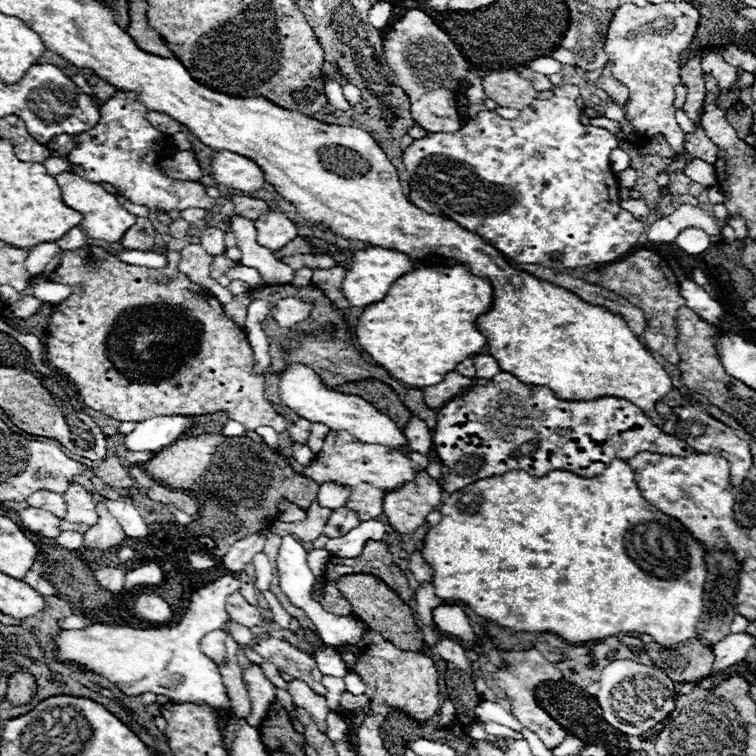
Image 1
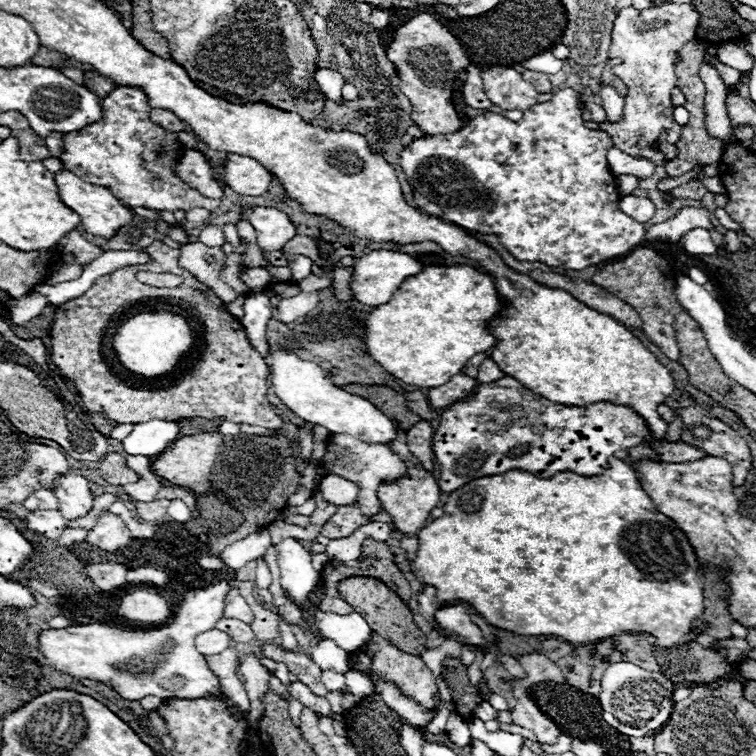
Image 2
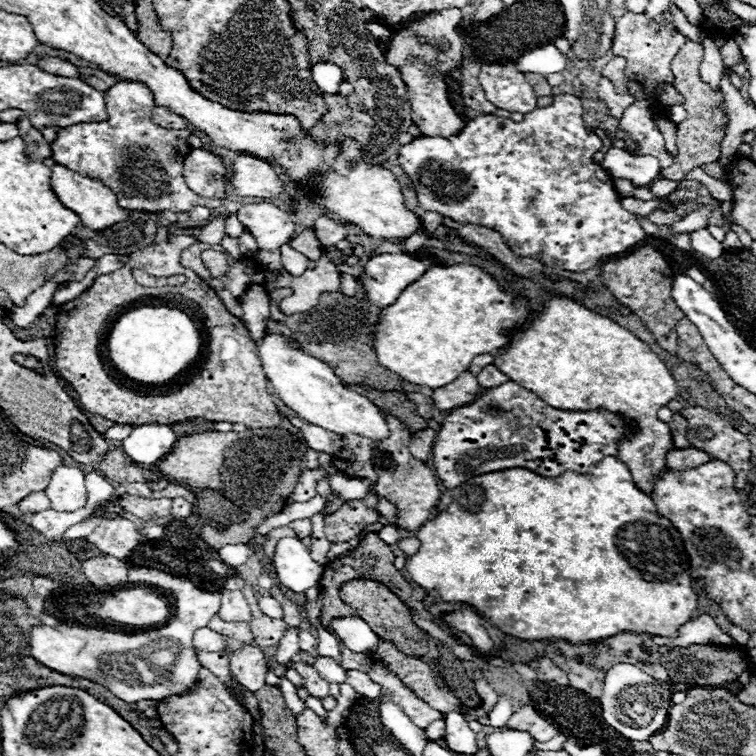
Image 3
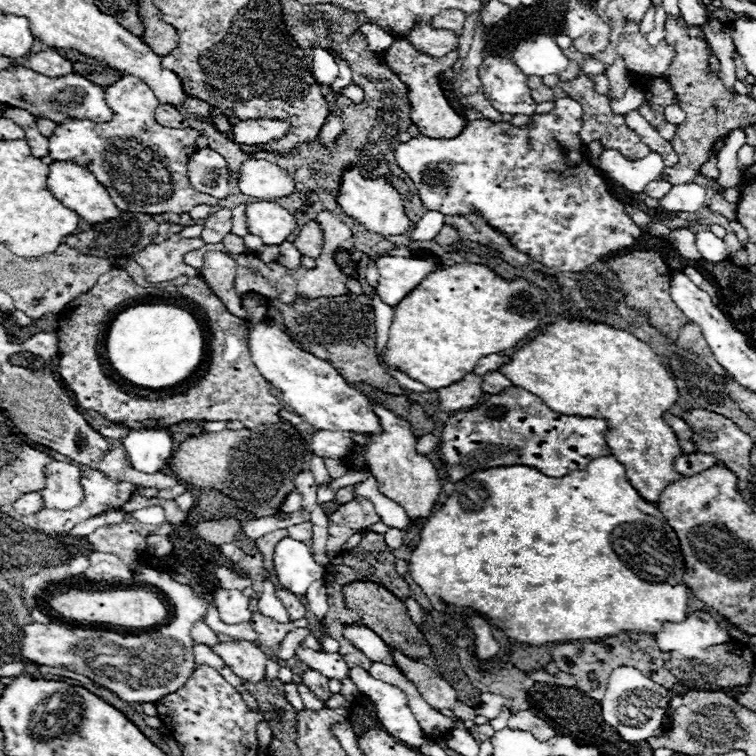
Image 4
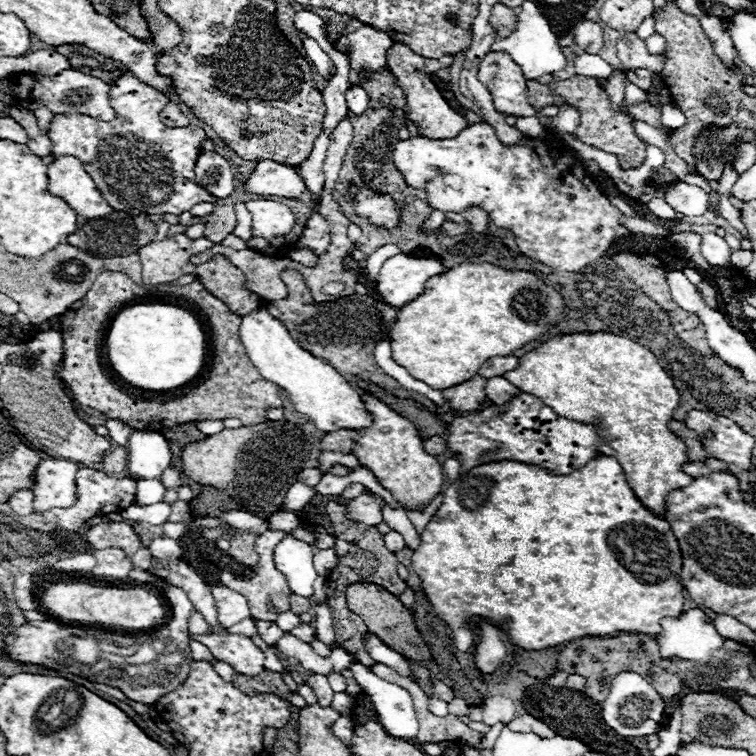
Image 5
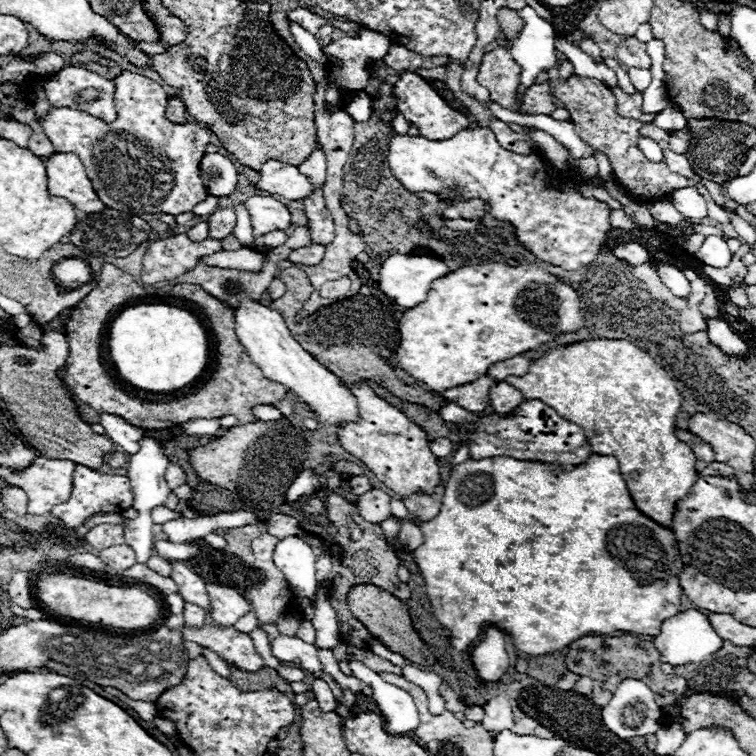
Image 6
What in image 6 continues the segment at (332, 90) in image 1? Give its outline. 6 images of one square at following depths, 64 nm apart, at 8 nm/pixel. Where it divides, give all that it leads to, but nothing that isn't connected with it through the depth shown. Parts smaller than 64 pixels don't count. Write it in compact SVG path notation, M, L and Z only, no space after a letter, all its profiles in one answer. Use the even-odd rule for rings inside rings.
M296 22L290 24L290 32L292 32L292 36L296 38L298 46L300 46L312 60L316 60L322 68L328 68L328 60L326 60L326 56L320 52L322 48L320 48L318 40L316 40L310 32L306 32L306 30L304 30L302 26L298 26Z

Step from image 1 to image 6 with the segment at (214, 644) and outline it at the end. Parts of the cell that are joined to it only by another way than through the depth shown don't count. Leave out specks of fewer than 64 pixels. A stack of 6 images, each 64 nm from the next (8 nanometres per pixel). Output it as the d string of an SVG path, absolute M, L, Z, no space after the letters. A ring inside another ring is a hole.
M186 602L186 608L184 608L184 620L188 626L194 626L194 628L200 628L200 624L206 622L206 612L202 608L198 608L196 604L188 604Z

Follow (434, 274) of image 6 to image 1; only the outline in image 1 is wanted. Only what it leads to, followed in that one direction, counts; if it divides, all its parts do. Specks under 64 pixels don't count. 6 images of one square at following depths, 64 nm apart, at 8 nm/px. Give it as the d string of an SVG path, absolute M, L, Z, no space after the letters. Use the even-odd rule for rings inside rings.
M366 246L362 250L354 250L348 264L346 264L346 276L342 280L342 294L350 302L350 306L364 308L368 304L380 302L388 288L406 272L414 270L414 264L410 262L408 256L394 252L394 250L384 250L378 246Z

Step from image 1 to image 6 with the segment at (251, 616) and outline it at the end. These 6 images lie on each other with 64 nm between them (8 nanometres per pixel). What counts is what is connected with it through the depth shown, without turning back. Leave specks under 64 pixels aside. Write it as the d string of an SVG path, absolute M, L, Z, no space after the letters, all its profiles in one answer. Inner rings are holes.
M206 584L210 602L212 602L212 622L222 624L222 626L234 626L248 610L250 604L246 602L244 596L240 596L236 590L226 588L226 586L216 586L216 584Z

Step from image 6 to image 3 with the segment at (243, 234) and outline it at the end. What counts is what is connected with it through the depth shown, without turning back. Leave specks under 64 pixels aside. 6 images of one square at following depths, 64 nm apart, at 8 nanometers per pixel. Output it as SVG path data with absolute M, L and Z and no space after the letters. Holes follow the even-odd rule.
M230 214L230 218L226 220L226 234L232 236L232 238L240 238L242 232L244 232L244 226L236 218L236 214Z

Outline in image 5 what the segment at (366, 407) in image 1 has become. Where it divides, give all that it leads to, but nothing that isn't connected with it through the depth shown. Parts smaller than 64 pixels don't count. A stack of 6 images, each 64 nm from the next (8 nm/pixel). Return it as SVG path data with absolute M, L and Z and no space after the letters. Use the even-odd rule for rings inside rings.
M258 308L252 310L248 316L240 318L240 340L252 364L258 368L262 378L270 380L272 384L278 384L284 390L286 398L292 402L294 410L310 418L310 422L318 430L358 430L368 428L372 424L372 416L366 412L360 394L332 366L300 348L300 344L288 334L284 324L272 318L268 310Z

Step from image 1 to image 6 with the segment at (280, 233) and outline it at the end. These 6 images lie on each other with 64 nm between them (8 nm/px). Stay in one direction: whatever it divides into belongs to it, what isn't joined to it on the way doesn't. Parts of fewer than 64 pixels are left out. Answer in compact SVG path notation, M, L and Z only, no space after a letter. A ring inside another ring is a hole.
M252 196L244 202L244 206L250 212L254 236L264 236L274 230L288 230L292 226L290 210L272 196Z

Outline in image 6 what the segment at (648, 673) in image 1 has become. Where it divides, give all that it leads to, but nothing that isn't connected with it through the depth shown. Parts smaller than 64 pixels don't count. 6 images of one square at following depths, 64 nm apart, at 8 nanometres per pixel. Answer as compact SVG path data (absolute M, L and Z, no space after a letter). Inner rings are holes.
M634 678L622 680L612 700L602 708L602 720L606 728L624 740L634 738L634 736L656 734L660 730L660 718L662 718L662 708L656 704L654 692L642 680L634 680Z

